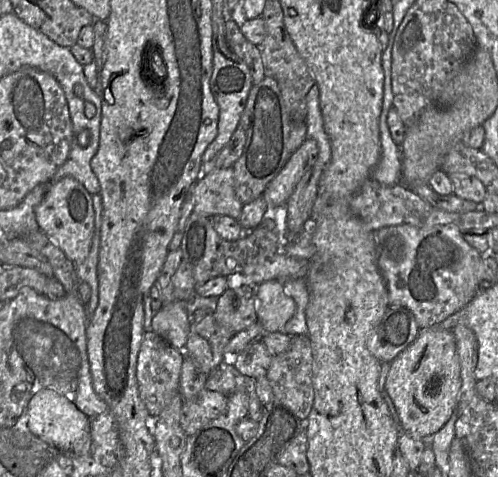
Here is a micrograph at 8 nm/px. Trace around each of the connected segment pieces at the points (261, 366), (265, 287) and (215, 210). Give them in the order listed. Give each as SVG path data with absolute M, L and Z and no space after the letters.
M262 341L250 344L232 359L234 367L244 376L258 379L267 374L273 355Z
M266 281L254 289L257 323L266 333L283 330L286 323L293 317L296 304L283 291L281 281Z
M206 168L189 197L194 202L193 211L209 218L229 216L238 221L243 208L235 193L232 168Z

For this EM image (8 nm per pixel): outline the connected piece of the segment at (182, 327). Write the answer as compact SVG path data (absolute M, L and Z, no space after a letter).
M174 301L154 314L151 330L178 350L185 350L190 331L186 301Z

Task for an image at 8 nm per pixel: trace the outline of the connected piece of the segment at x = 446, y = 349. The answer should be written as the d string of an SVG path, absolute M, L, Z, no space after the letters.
M435 325L420 330L412 344L391 361L384 385L394 403L403 430L422 437L431 445L431 436L451 418L461 387L460 362L451 330Z

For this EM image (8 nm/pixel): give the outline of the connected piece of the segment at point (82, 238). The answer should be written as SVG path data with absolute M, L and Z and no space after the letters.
M64 177L50 185L43 200L35 209L39 229L73 263L80 264L88 256L94 235L95 213L92 195L72 177Z

